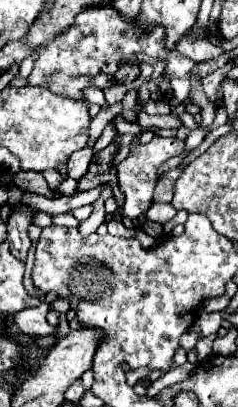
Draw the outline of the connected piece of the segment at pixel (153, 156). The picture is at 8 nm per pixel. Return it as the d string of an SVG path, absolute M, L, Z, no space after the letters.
M155 135L147 145L139 145L123 163L119 163L117 167L117 181L119 181L119 189L125 195L125 205L123 205L123 213L129 219L137 219L143 211L147 211L151 207L153 201L153 189L157 183L157 171L159 167L169 161L171 157L181 155L185 149L183 141L179 139L165 139Z

